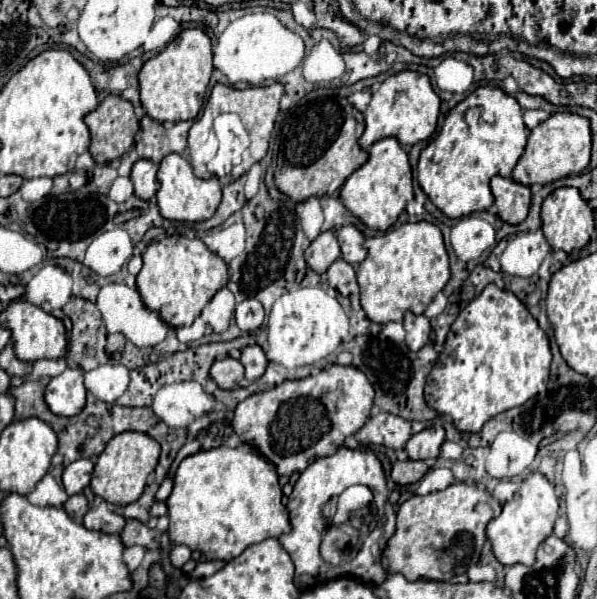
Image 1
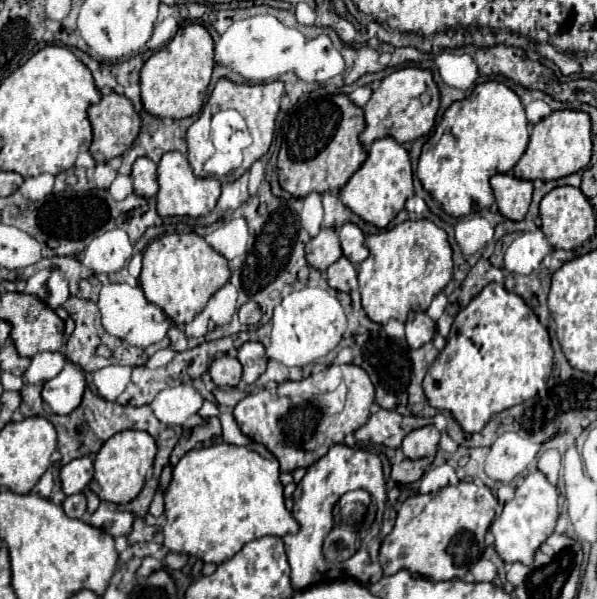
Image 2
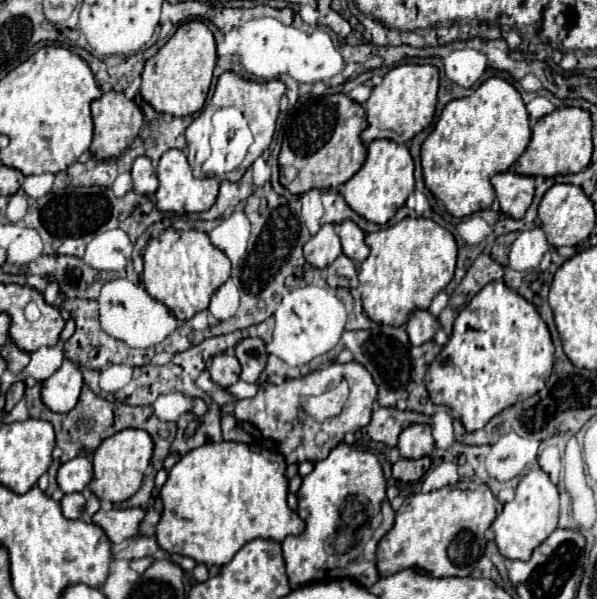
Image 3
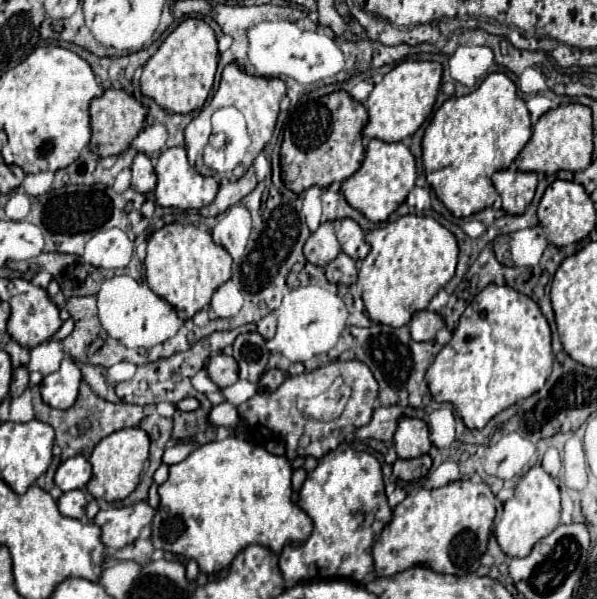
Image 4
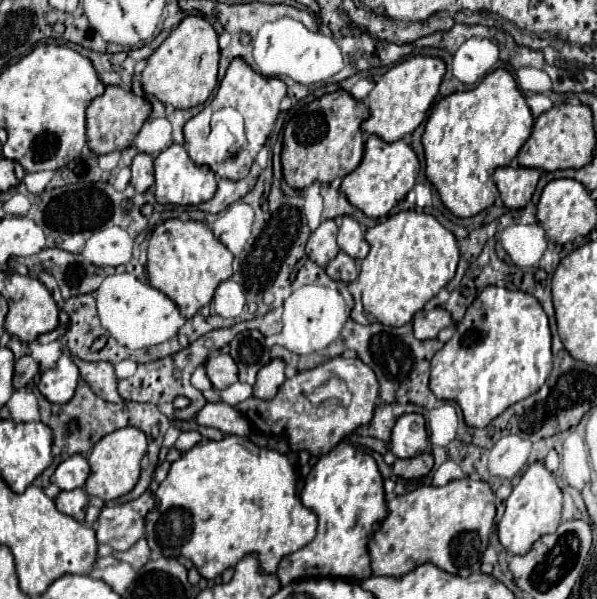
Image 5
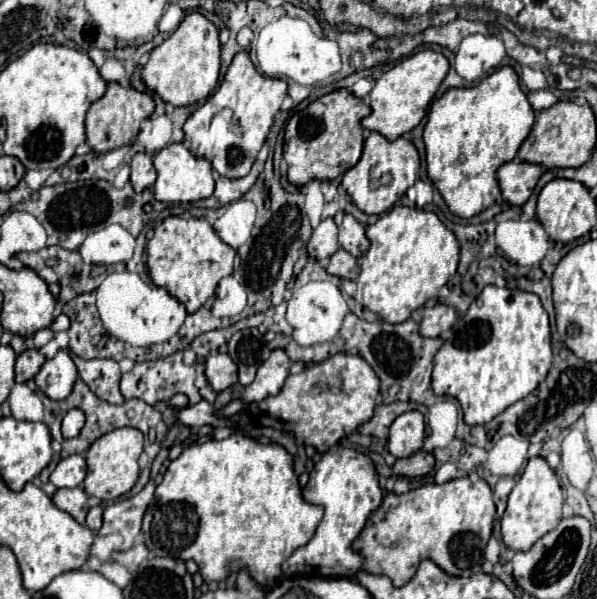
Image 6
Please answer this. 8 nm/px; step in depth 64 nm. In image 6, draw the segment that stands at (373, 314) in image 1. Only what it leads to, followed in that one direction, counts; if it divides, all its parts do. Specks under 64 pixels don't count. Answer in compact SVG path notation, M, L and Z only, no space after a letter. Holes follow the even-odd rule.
M394 206L390 212L384 212L372 226L366 228L366 236L370 240L370 250L362 258L358 258L360 262L358 282L362 284L364 308L376 312L386 322L396 324L408 320L416 308L424 306L426 300L436 296L438 290L456 274L460 244L434 212L408 206Z

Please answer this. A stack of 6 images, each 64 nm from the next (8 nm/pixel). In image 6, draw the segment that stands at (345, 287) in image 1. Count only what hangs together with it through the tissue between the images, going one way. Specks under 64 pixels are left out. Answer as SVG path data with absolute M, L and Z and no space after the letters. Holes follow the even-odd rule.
M340 248L332 258L330 258L330 264L328 264L328 274L332 276L338 276L338 278L350 278L350 280L356 280L358 274L360 274L360 268L358 268L358 262L352 254L348 254L344 248Z

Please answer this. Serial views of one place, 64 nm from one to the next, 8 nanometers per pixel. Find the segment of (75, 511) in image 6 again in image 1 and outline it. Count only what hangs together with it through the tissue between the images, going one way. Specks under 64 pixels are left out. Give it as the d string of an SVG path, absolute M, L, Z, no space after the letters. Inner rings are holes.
M74 494L74 496L70 496L70 498L66 500L66 504L64 504L64 510L68 512L68 516L70 516L72 520L80 522L80 520L84 518L84 514L88 512L88 500L86 500L86 496L84 496L84 494Z

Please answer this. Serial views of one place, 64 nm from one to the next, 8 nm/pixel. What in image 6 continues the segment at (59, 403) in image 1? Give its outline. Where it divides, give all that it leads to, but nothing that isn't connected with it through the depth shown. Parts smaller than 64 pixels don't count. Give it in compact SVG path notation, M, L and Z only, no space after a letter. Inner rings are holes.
M58 350L54 358L42 364L38 374L34 376L34 382L48 398L64 400L70 394L76 376L78 372L70 354L66 350Z

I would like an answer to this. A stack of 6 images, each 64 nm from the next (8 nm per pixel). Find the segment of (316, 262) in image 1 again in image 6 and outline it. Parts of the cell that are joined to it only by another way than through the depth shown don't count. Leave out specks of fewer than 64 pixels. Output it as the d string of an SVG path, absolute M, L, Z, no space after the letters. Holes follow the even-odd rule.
M326 218L314 228L312 238L308 242L308 254L314 260L328 260L336 250L340 248L338 244L338 226L334 224L332 218Z

